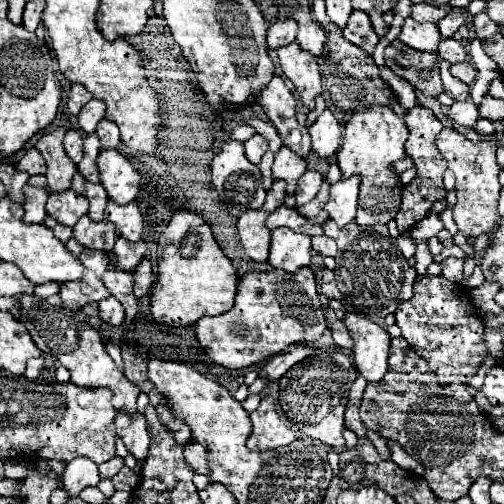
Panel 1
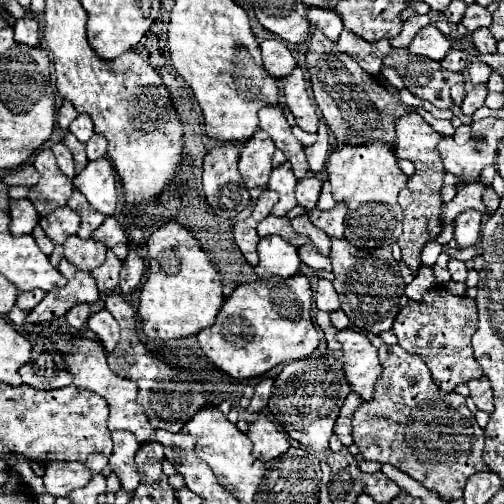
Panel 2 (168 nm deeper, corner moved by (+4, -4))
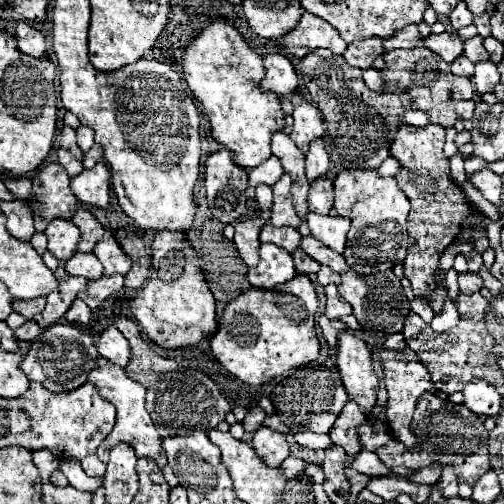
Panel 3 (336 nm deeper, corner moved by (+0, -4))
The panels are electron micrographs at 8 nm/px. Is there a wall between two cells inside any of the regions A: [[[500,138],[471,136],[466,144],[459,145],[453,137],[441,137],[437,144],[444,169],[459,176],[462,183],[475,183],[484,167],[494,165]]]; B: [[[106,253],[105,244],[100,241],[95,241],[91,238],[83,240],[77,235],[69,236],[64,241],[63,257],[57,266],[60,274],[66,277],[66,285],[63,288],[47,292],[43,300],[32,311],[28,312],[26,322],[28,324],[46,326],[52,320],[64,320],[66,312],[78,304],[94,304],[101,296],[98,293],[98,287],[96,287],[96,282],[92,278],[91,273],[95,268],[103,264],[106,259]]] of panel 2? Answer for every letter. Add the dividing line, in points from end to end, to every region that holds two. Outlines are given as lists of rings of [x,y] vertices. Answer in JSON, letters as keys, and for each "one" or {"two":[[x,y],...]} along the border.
{"A":"one","B":{"two":[[62,257],[65,257],[76,267],[91,272]]}}

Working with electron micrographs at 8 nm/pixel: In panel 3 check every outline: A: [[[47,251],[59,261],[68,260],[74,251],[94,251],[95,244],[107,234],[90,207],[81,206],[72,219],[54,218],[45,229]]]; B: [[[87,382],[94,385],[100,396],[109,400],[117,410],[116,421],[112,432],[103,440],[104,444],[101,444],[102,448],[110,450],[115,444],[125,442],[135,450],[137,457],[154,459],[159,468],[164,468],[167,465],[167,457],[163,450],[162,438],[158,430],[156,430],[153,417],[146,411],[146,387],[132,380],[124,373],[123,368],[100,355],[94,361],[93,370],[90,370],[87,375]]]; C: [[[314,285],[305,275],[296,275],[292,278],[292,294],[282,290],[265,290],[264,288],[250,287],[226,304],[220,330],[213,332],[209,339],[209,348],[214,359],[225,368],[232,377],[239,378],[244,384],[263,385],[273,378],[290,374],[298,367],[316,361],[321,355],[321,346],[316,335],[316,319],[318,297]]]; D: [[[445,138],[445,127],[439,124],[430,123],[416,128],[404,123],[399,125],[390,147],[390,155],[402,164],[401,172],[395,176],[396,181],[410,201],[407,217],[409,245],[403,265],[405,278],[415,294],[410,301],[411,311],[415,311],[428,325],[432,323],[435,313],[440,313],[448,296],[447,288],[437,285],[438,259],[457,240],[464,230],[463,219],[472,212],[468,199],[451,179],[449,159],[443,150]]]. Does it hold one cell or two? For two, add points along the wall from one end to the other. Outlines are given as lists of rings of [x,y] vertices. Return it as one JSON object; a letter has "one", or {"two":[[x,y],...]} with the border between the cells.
{"A":{"two":[[72,219],[80,233],[77,250]]},"B":"one","C":"one","D":{"two":[[415,297],[428,297],[434,313]]}}

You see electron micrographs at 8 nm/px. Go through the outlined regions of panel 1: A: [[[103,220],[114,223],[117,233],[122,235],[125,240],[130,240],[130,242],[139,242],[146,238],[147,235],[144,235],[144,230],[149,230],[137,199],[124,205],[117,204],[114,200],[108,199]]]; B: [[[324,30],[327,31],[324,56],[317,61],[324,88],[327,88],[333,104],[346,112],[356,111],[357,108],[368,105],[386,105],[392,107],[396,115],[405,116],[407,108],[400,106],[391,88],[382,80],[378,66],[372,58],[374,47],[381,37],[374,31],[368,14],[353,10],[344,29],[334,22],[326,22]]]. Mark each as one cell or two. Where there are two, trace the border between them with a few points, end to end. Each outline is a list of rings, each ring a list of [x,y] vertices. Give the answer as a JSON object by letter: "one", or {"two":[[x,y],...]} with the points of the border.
{"A":"one","B":{"two":[[343,29],[342,34],[346,39],[359,45],[372,55]]}}

